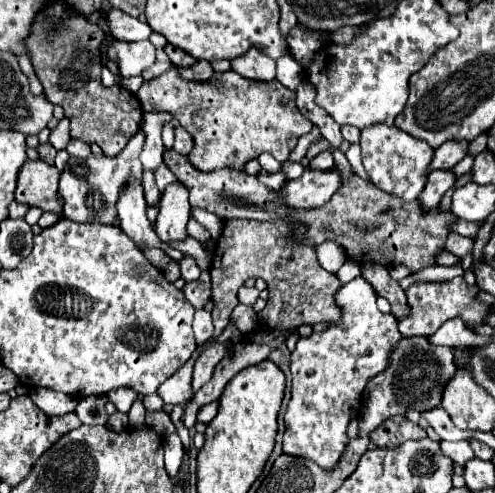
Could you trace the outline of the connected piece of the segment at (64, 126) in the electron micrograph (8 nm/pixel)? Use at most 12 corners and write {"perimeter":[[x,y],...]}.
{"perimeter":[[70,119],[58,123],[50,143],[64,149],[70,141]]}

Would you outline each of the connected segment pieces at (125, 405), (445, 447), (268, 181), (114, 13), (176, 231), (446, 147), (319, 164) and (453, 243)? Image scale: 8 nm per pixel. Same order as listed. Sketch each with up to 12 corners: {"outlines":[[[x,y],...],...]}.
{"outlines":[[[122,387],[108,393],[118,411],[128,413],[138,393]],[[440,441],[446,457],[464,465],[474,457],[468,441]],[[260,171],[256,179],[266,187],[282,187],[286,175],[282,171]],[[118,9],[106,13],[110,37],[148,39],[152,27]],[[166,187],[156,233],[162,243],[184,241],[190,221],[188,191]],[[466,141],[436,149],[430,169],[452,169],[468,153]],[[322,151],[310,161],[310,169],[330,171],[334,159],[330,151]],[[448,235],[446,249],[458,257],[472,255],[474,239]]]}

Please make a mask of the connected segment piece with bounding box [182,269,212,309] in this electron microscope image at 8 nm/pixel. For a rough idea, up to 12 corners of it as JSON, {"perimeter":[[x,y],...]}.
{"perimeter":[[210,269],[198,281],[186,283],[184,291],[196,309],[208,303]]}

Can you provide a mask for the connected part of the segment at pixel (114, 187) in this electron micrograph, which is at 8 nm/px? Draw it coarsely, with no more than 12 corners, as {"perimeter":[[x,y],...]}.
{"perimeter":[[144,133],[110,159],[70,157],[60,177],[64,215],[116,221],[128,179],[142,179]]}

